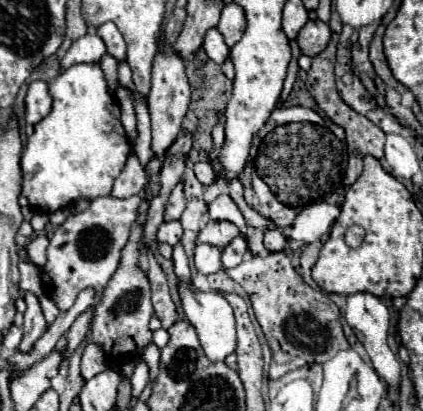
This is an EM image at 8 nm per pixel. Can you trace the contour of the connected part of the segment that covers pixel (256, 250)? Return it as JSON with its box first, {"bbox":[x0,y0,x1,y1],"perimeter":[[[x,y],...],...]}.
{"bbox":[247,228,269,256],"perimeter":[[[255,228],[255,232],[249,236],[249,240],[247,240],[247,244],[249,244],[249,250],[251,250],[251,254],[255,254],[255,256],[263,256],[263,254],[269,254],[269,250],[263,246],[263,234],[265,234],[265,230],[259,230],[259,228]]]}

